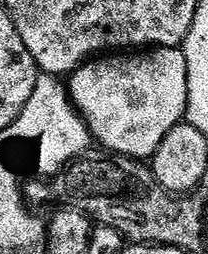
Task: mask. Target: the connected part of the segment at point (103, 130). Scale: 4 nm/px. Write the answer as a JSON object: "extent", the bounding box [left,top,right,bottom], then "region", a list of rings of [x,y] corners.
{"extent":[69,48,189,159],"region":[[[148,48],[146,51],[135,51],[130,55],[103,55],[92,59],[86,65],[75,70],[69,77],[71,102],[87,122],[92,138],[104,145],[104,150],[121,157],[150,159],[155,156],[157,147],[187,116],[187,96],[189,79],[187,64],[182,48],[161,49]]]}

